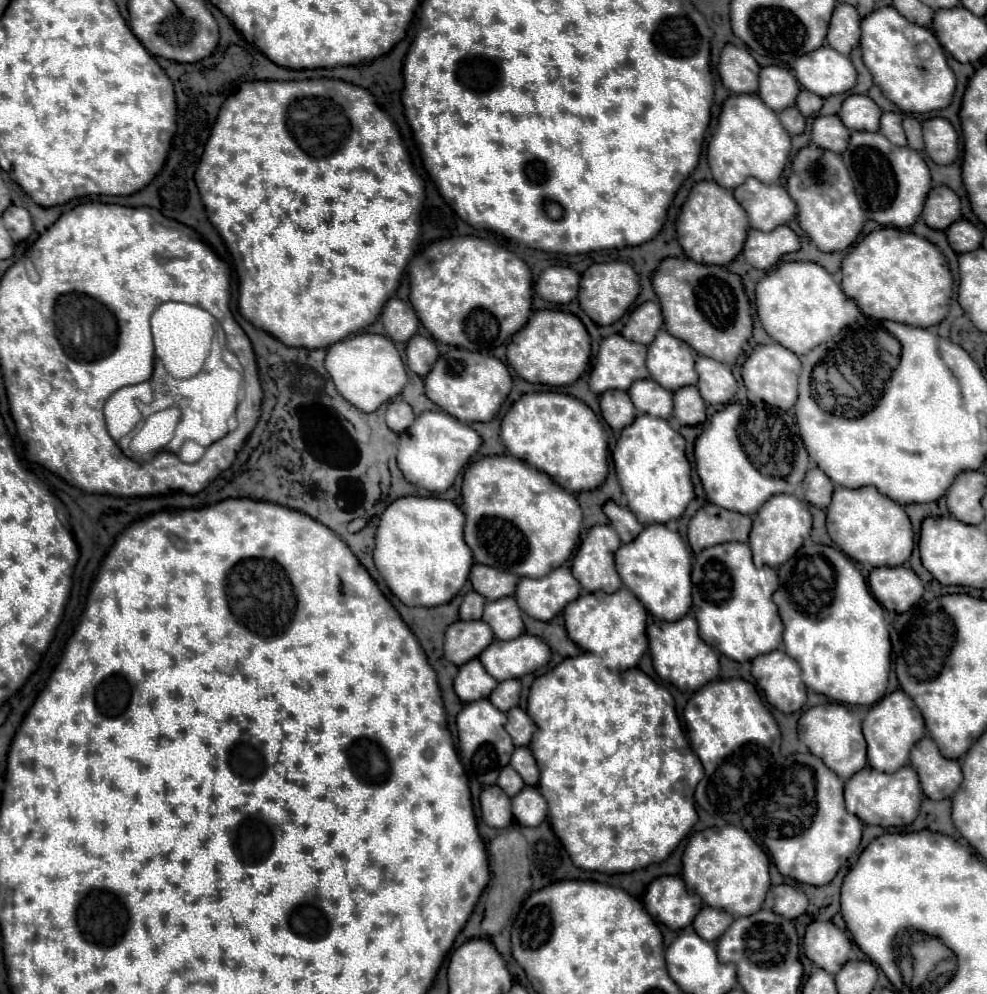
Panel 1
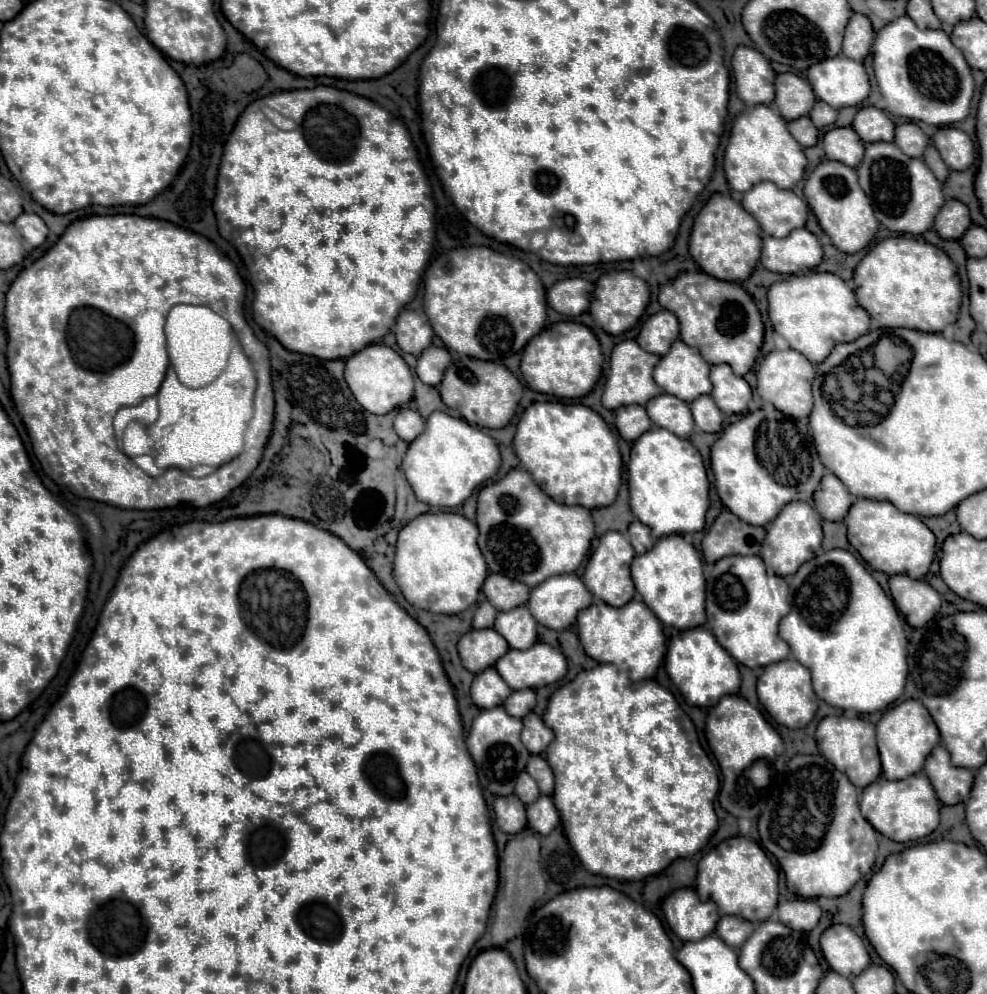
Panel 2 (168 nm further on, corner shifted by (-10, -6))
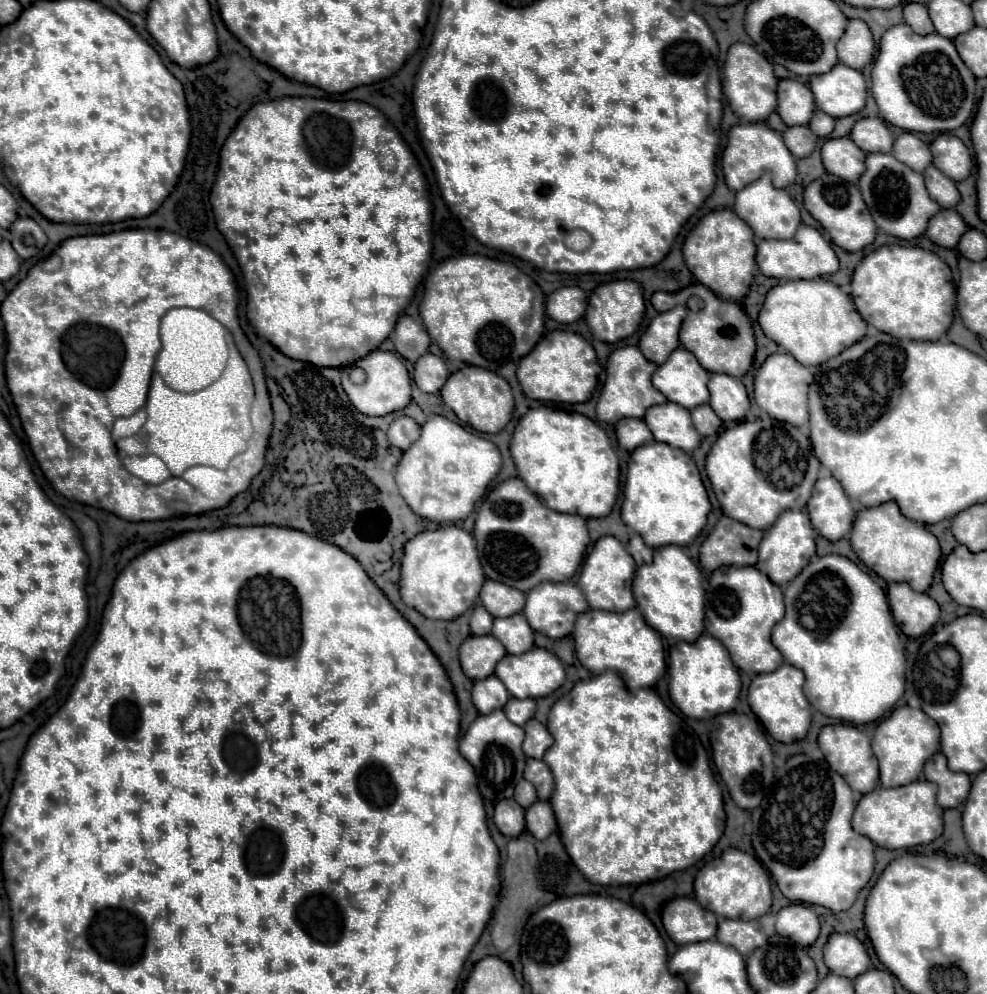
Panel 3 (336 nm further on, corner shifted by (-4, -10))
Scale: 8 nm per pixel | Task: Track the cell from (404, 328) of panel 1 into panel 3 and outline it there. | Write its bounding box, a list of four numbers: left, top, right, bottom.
[392,315,430,363]

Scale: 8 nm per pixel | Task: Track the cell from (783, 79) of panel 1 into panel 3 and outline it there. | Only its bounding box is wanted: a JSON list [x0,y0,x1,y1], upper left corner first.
[778,79,814,125]

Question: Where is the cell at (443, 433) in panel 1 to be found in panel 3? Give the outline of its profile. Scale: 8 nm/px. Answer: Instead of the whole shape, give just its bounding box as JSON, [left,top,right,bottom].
[396,415,502,523]

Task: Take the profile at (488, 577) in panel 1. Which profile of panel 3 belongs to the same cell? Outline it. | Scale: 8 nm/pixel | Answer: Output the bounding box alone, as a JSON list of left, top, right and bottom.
[480,579,526,617]

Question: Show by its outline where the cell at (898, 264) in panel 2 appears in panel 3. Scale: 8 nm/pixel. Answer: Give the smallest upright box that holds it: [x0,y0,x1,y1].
[852,245,956,341]

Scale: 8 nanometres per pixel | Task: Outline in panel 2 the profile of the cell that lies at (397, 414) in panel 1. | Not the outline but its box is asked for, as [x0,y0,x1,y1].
[394,409,426,443]

